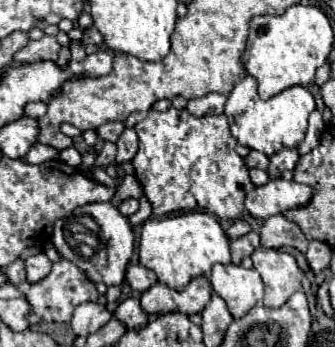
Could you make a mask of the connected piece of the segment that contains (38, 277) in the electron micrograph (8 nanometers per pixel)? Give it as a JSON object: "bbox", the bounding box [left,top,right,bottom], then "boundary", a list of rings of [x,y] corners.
{"bbox":[24,253,52,283],"boundary":[[[36,253],[36,255],[28,257],[24,261],[24,265],[26,265],[26,281],[28,283],[42,281],[50,273],[50,267],[52,267],[50,259],[44,253]]]}

